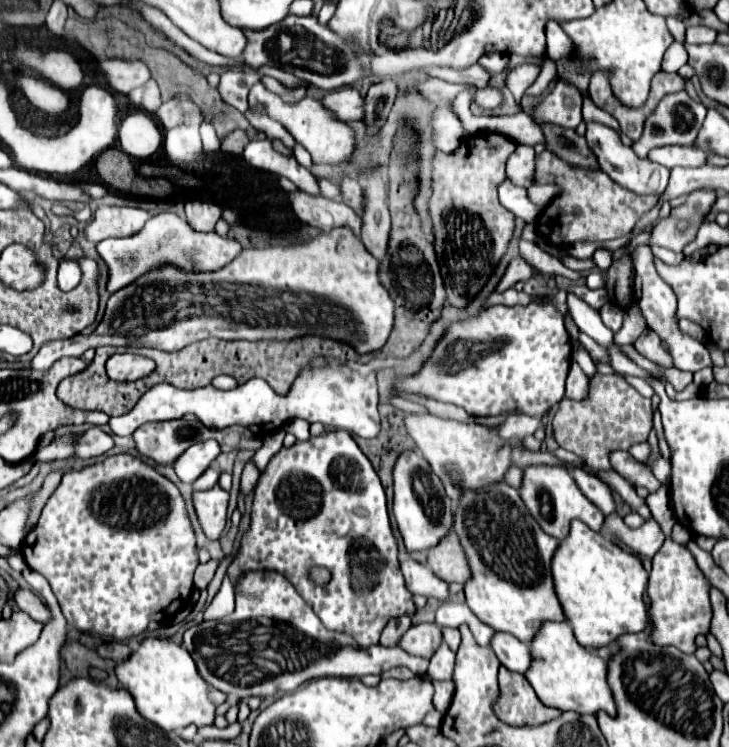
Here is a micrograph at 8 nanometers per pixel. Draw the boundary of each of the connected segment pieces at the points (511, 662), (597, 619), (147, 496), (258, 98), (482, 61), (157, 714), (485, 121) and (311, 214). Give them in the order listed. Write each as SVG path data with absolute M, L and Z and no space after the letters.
M495 632L493 634L493 642L489 644L491 650L495 652L495 656L499 658L499 662L509 668L511 672L521 672L525 674L525 670L531 664L531 652L529 652L529 644L517 640L513 634L505 634L505 632Z
M573 522L569 534L559 542L557 554L553 554L551 568L555 592L565 618L571 624L577 642L585 648L607 646L621 634L641 632L645 628L647 610L643 604L643 592L649 574L637 556L625 552L609 538L589 530L583 522Z
M131 454L109 456L79 472L63 474L37 526L25 538L21 554L31 570L47 578L69 626L81 632L95 630L111 640L137 636L173 602L185 604L193 592L193 572L199 564L195 532L177 486Z
M257 82L253 88L250 88L249 104L251 106L263 104L267 108L267 114L279 120L293 134L293 138L309 150L309 154L313 156L313 162L335 166L339 162L349 160L353 152L353 130L345 122L339 122L331 112L327 112L319 100L305 96L297 106L289 106L277 94L269 92L261 82Z
M498 52L484 54L478 60L478 64L491 74L489 84L497 87L497 73L505 71L509 62L509 56Z
M143 638L139 648L115 666L115 674L121 688L133 694L139 714L159 728L175 730L187 724L213 724L215 704L207 696L207 684L197 674L193 658L181 644L163 638Z
M463 90L461 98L455 102L455 114L459 116L463 128L471 134L475 132L499 132L509 134L521 144L545 142L541 128L535 128L533 118L527 112L517 112L513 116L473 116L469 110L471 92Z
M303 190L289 192L289 202L297 218L309 226L325 232L337 226L349 226L357 236L361 232L361 218L347 204L337 204L335 200L329 200L321 194L311 196Z

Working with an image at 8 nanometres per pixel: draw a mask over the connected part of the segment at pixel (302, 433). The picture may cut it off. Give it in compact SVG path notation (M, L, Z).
M299 418L299 420L289 422L289 424L285 426L285 432L291 432L293 436L297 436L297 440L307 440L307 438L309 438L309 424Z

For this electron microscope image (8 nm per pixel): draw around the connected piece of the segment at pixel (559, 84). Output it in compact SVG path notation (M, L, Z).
M557 78L551 94L537 106L535 122L553 122L567 128L577 128L581 122L581 94L563 78Z

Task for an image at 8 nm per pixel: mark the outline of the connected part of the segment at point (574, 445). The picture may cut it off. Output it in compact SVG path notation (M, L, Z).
M595 372L589 376L589 382L593 382L589 402L573 402L571 398L563 398L559 402L559 410L553 418L553 434L561 448L583 456L591 468L611 470L609 452L617 448L629 450L635 442L645 440L651 432L651 400L643 398L633 386L629 386L621 374Z

